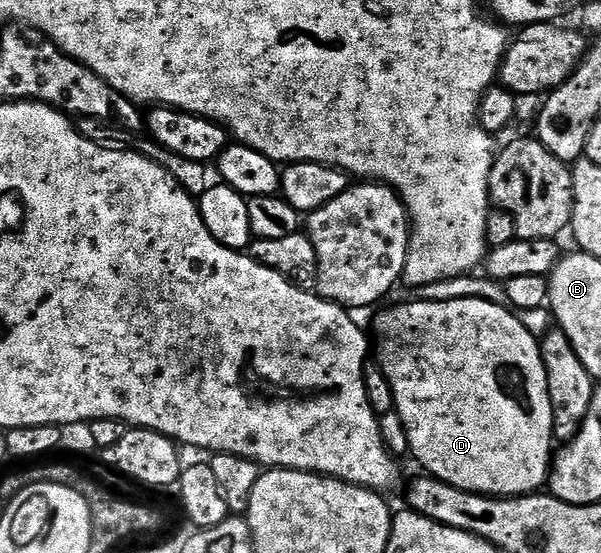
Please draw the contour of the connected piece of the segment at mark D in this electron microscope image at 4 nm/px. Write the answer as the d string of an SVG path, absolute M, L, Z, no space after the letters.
M453 297L450 301L405 301L402 305L393 305L390 309L383 310L374 319L372 336L375 338L376 364L381 366L391 383L393 408L399 419L403 419L403 427L407 427L412 460L417 460L428 476L437 477L451 487L459 487L472 493L485 493L488 497L523 497L527 493L536 493L546 488L551 458L555 453L553 412L551 395L547 395L547 371L543 367L538 338L531 331L527 331L516 312L510 311L504 304L501 305L484 301L481 297Z

